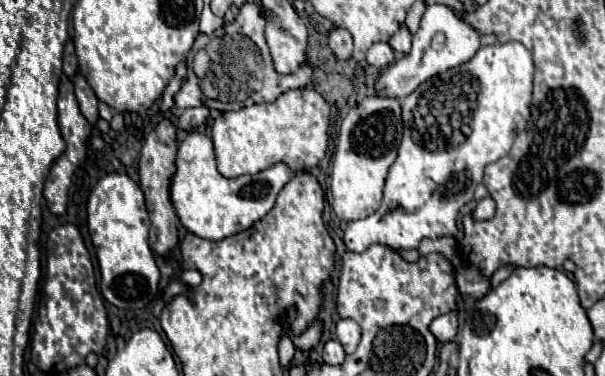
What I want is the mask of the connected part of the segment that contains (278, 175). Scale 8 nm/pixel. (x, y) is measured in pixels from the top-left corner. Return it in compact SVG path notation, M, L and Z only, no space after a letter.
M198 131L180 141L176 167L178 169L170 187L174 209L180 217L180 223L202 239L224 239L252 227L274 207L278 193L294 175L286 163L276 163L256 175L240 175L228 179L216 169L212 139Z

